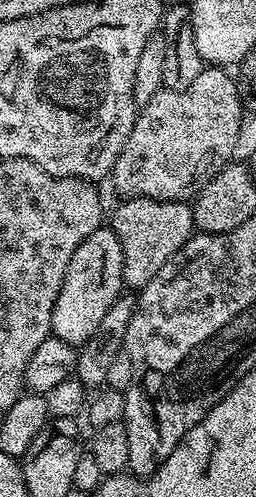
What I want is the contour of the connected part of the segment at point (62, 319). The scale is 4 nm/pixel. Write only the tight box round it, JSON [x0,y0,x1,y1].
[52,228,124,347]

